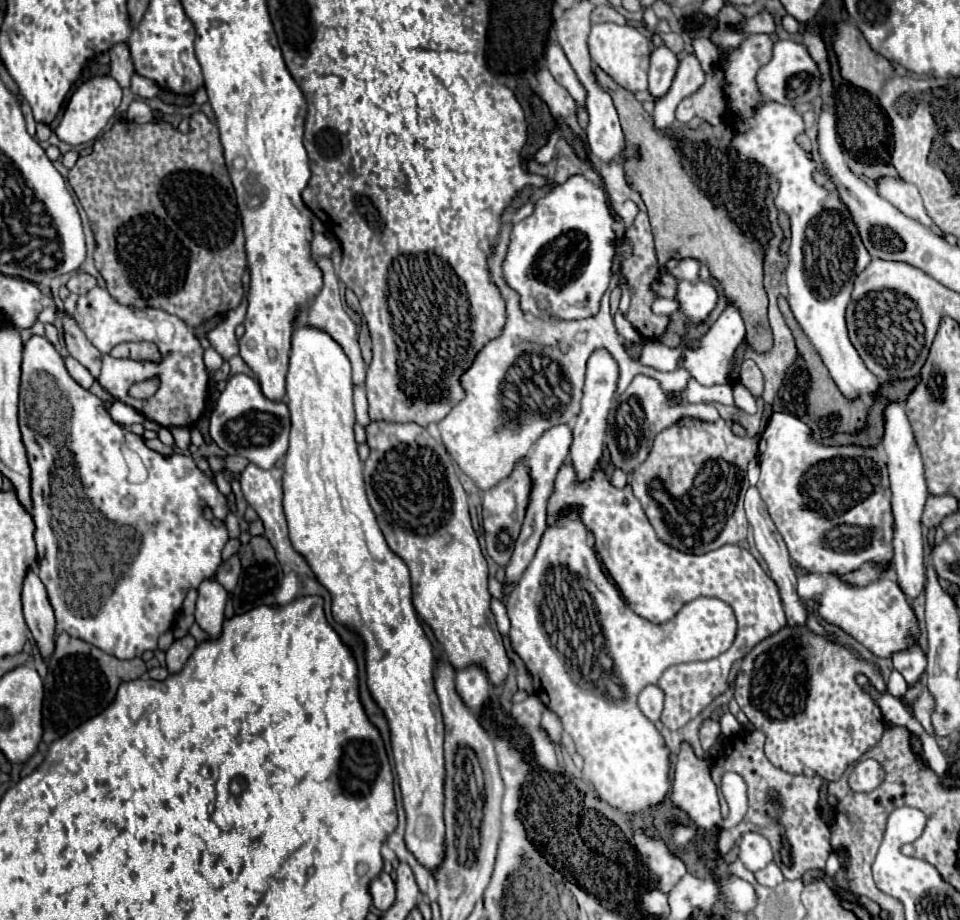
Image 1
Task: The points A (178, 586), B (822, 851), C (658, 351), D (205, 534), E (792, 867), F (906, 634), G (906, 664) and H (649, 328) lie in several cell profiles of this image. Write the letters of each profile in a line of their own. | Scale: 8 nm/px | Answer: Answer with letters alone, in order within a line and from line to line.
A D
B E
C
F
G
H

